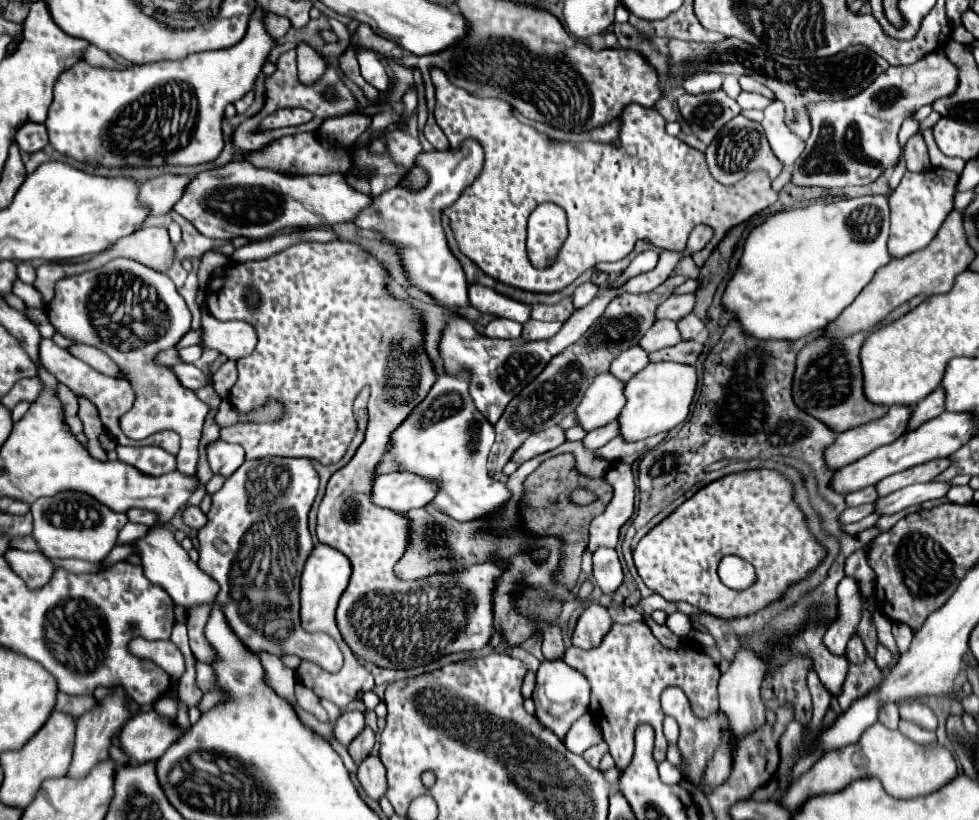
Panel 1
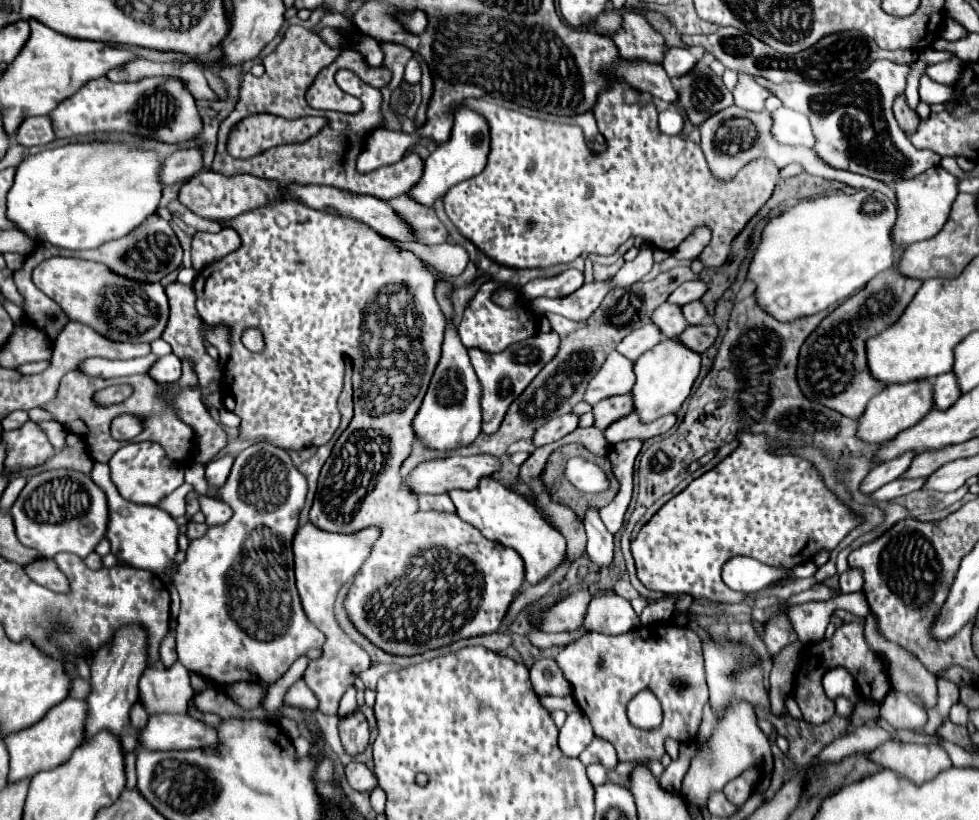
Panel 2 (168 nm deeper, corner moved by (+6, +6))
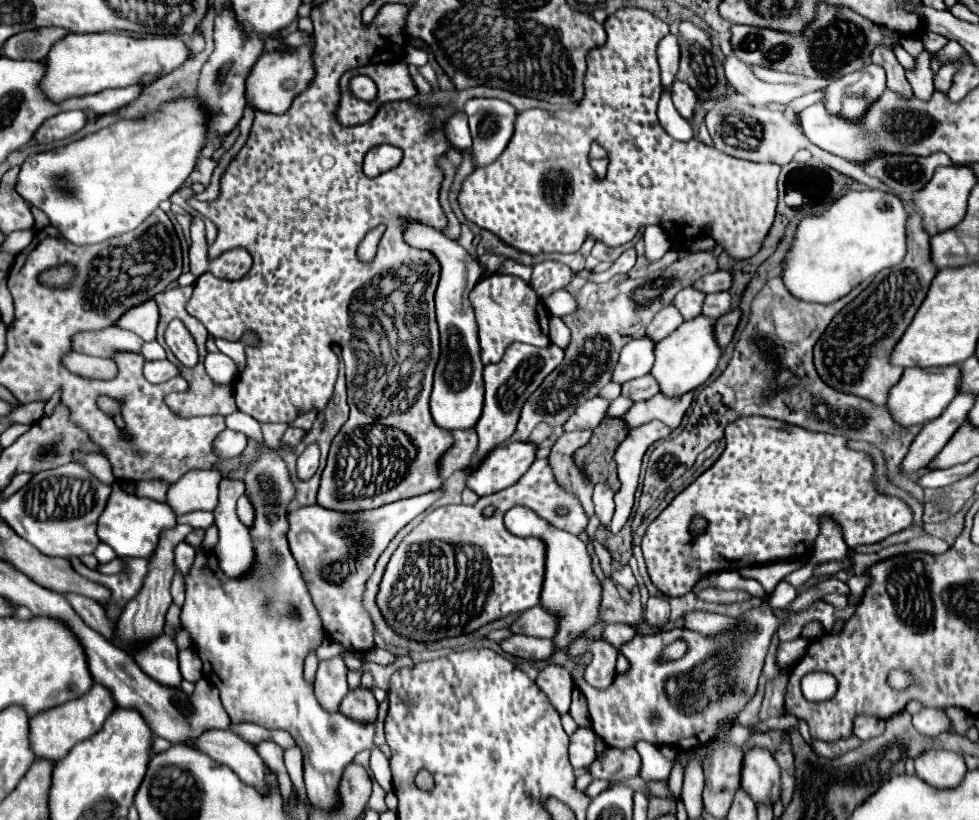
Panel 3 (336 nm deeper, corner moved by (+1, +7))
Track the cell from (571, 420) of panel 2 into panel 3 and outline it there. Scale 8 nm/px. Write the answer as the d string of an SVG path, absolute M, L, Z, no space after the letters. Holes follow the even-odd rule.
M591 398L585 404L581 404L573 416L565 422L563 430L565 432L575 432L575 430L593 430L603 418L605 418L605 410L607 410L609 402L603 398Z

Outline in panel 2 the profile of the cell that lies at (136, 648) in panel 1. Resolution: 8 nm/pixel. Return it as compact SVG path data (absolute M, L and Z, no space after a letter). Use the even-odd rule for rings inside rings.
M168 631L160 645L160 659L166 667L174 665L176 663L176 641L174 641L174 631Z

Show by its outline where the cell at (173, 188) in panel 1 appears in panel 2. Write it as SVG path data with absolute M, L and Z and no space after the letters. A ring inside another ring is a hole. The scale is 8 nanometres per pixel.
M180 149L164 159L160 179L164 185L174 185L196 175L202 167L202 149Z

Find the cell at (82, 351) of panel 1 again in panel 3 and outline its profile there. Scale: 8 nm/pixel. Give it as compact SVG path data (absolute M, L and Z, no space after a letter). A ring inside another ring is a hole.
M229 428L219 432L217 438L213 440L213 452L219 458L235 458L243 452L245 446L247 446L247 436Z

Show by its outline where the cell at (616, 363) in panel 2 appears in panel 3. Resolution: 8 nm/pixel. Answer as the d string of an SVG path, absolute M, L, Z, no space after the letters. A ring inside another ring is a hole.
M647 338L631 340L629 344L625 344L611 380L617 384L625 384L633 378L641 378L649 374L649 370L653 368L653 360L655 360L653 346L655 342Z

